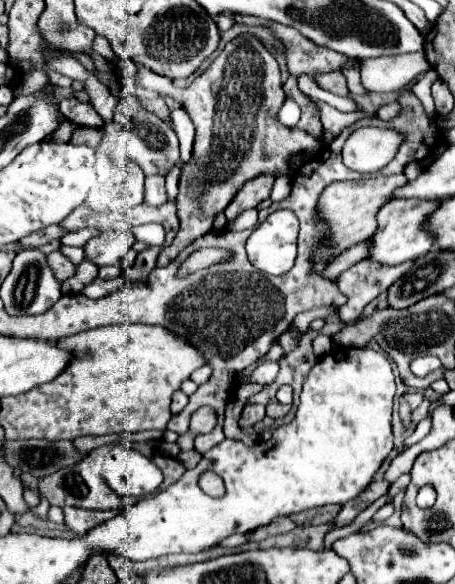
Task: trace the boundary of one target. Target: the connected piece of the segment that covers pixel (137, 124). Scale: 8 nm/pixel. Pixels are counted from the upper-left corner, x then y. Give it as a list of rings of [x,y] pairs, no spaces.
[[[134,94],[124,96],[124,98],[118,100],[114,122],[124,124],[124,128],[128,132],[132,132],[132,134],[136,134],[136,136],[140,136],[144,140],[144,144],[146,144],[146,146],[142,146],[144,148],[144,156],[142,156],[142,160],[136,160],[136,162],[144,170],[146,176],[152,176],[152,174],[166,176],[170,172],[170,168],[174,168],[178,164],[180,154],[178,154],[178,138],[176,138],[174,130],[166,122],[162,122],[158,116],[154,116],[148,110],[144,110]]]

